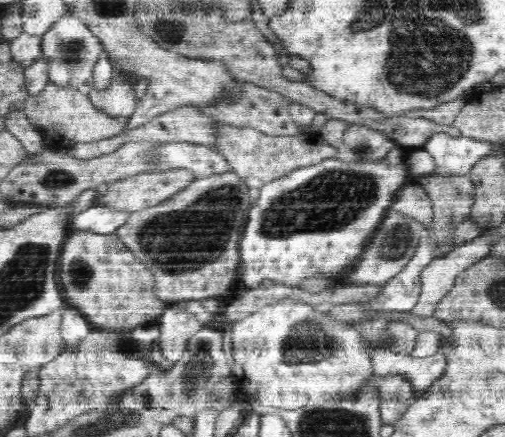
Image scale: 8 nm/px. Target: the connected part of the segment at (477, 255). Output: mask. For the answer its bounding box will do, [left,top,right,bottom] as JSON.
[412,237,489,315]

